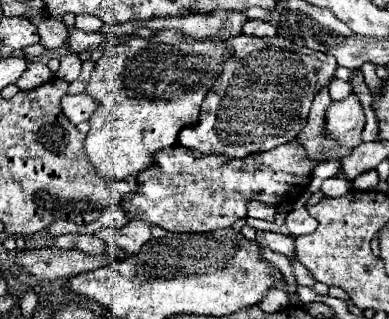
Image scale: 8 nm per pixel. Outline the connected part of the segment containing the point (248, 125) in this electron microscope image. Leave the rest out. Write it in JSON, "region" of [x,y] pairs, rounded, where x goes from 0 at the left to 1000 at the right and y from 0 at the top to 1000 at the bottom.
{"region":[[[617,107],[591,119],[586,144],[602,163],[602,176],[586,182],[586,194],[576,201],[576,226],[555,251],[555,270],[530,295],[509,382],[478,395],[463,414],[458,451],[524,483],[576,483],[591,495],[627,495],[638,483],[684,476],[720,451],[751,445],[787,389],[792,345],[812,288],[823,288],[823,276],[833,276],[838,257],[853,251],[864,226],[869,201],[859,176],[771,150],[725,113],[653,119]]]}

